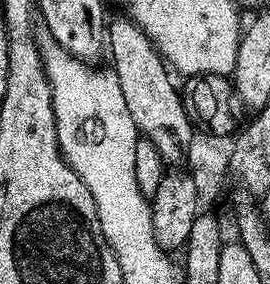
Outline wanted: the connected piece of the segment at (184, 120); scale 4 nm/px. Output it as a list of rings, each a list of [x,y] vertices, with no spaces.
[[[129,17],[109,20],[108,23],[108,55],[114,58],[112,69],[116,73],[116,81],[120,81],[120,93],[124,93],[124,105],[128,105],[128,113],[132,113],[132,121],[136,125],[139,136],[152,141],[160,153],[160,157],[168,165],[178,165],[185,160],[189,142],[196,132],[196,128],[186,116],[186,110],[182,104],[179,88],[174,88],[170,80],[171,68],[161,52],[154,46],[152,40],[141,28]]]

